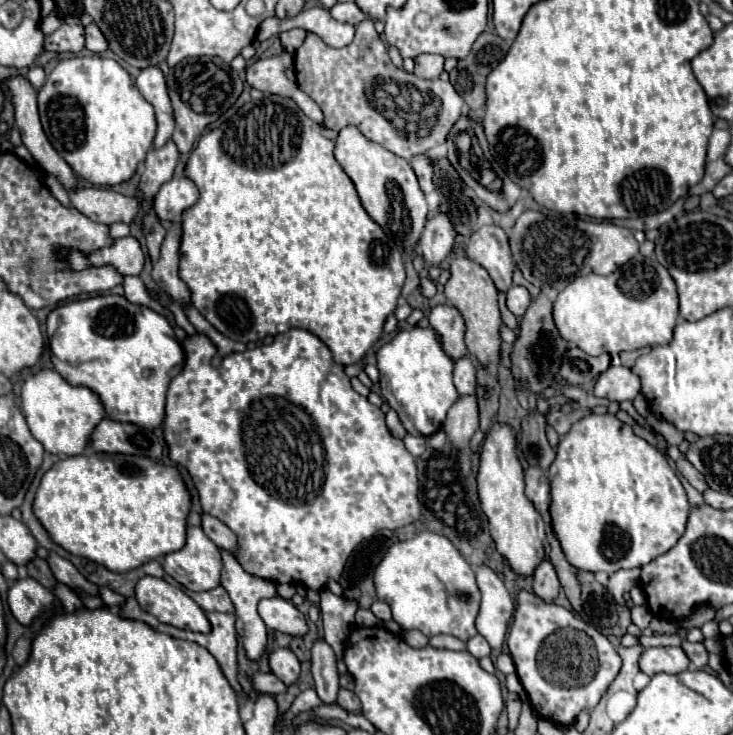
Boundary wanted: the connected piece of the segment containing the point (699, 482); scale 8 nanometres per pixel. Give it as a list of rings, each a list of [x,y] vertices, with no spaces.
[[[680,459],[680,461],[676,461],[676,465],[678,465],[680,473],[684,475],[684,479],[686,479],[694,489],[698,489],[700,493],[704,493],[704,491],[708,489],[708,485],[706,485],[702,473],[700,473],[688,459]]]

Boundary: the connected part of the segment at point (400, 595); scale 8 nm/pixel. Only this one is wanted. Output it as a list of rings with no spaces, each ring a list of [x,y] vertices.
[[[422,531],[414,539],[392,545],[374,571],[374,585],[402,629],[418,629],[426,637],[448,633],[462,641],[478,633],[474,627],[480,603],[476,575],[460,551],[442,535]]]

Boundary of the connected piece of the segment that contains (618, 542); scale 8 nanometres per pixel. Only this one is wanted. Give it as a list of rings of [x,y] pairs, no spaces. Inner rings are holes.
[[[590,413],[578,419],[570,431],[560,437],[556,459],[548,469],[548,481],[554,533],[568,563],[582,571],[616,573],[618,569],[642,567],[672,549],[686,531],[690,515],[686,489],[670,467],[666,455],[646,439],[638,437],[630,425],[622,423],[612,413]]]

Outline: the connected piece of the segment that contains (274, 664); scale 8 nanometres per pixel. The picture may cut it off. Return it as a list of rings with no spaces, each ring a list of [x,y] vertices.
[[[274,649],[270,651],[268,655],[268,661],[270,661],[270,669],[272,673],[284,683],[284,685],[294,685],[300,677],[300,661],[298,657],[290,651],[290,649]]]

